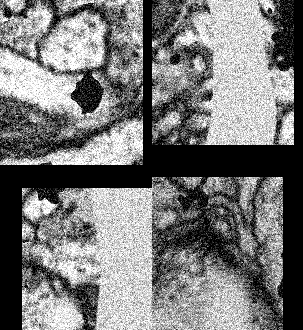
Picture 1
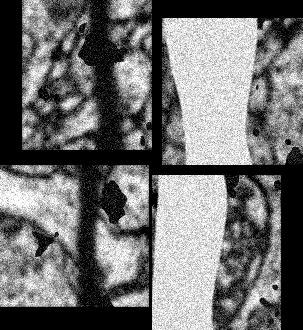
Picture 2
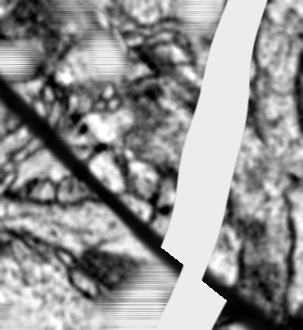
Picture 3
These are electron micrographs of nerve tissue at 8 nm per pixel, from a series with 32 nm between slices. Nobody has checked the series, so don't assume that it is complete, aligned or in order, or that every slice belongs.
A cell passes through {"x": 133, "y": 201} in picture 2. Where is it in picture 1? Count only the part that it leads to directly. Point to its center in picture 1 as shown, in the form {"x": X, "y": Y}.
{"x": 78, "y": 46}

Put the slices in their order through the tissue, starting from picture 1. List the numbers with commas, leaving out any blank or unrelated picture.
1, 3, 2

